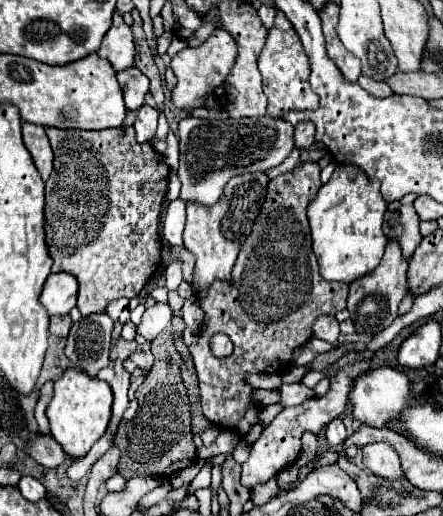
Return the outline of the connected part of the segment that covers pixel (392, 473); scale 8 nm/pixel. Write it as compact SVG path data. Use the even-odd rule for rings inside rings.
M369 443L361 451L363 451L363 463L371 473L375 473L379 477L391 477L397 481L405 479L405 475L401 471L399 455L395 453L395 449L391 449L391 445Z

